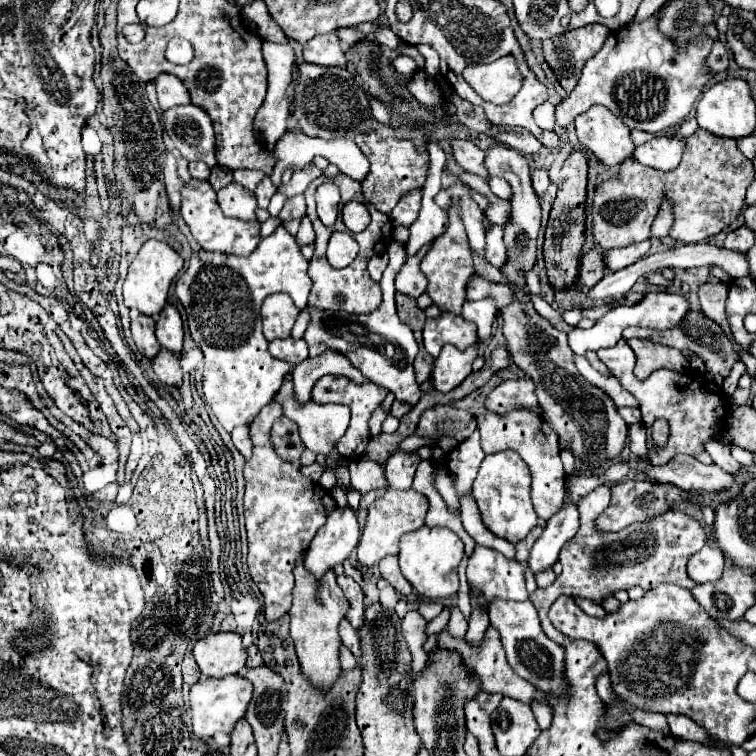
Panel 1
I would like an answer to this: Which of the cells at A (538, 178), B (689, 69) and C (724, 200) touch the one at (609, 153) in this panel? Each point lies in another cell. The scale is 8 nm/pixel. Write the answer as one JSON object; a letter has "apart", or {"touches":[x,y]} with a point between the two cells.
{"A":"apart","B":{"touches":[609,110]},"C":{"touches":[625,161]}}

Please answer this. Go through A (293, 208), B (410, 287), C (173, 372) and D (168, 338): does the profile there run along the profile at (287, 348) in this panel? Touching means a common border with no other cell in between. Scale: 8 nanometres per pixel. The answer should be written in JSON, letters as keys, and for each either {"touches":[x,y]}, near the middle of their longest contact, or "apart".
{"A":"apart","B":"apart","C":"apart","D":"apart"}

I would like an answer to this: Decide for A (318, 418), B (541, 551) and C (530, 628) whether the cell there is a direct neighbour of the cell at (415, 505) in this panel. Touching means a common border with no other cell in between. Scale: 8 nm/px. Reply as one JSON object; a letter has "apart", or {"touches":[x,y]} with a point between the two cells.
{"A":"apart","B":"apart","C":"apart"}

